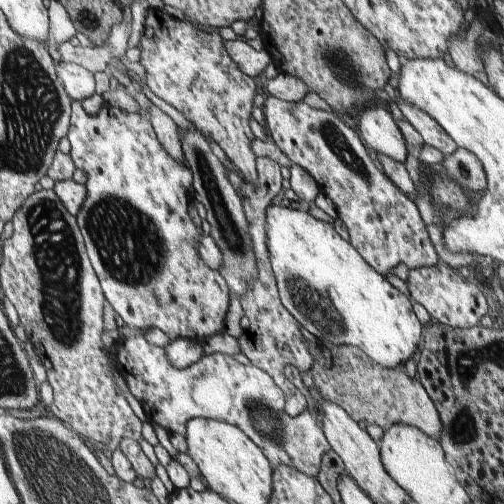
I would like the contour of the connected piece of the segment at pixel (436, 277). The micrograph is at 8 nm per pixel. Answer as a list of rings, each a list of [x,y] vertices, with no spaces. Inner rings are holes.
[[[443,260],[434,266],[409,270],[407,283],[411,300],[416,300],[430,313],[432,321],[467,329],[480,326],[482,316],[488,313],[486,298],[478,287],[465,279],[457,269],[453,269]]]

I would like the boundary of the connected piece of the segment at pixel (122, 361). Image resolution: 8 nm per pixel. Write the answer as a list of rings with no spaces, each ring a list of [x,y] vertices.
[[[116,333],[114,341],[116,344],[113,349],[114,360],[121,370],[121,376],[130,392],[142,405],[144,412],[150,418],[150,422],[156,422],[170,434],[178,432],[178,434],[184,436],[187,433],[187,422],[194,417],[231,423],[240,427],[240,430],[243,430],[244,434],[247,434],[248,438],[251,438],[252,442],[255,442],[256,446],[263,450],[272,466],[286,465],[314,478],[319,475],[324,453],[332,448],[323,431],[318,402],[314,399],[314,396],[308,396],[310,406],[307,406],[298,416],[292,417],[284,411],[286,398],[280,387],[274,383],[272,377],[254,365],[244,365],[238,362],[232,355],[224,353],[204,355],[192,366],[177,369],[168,362],[165,347],[160,348],[150,344],[145,336],[132,336],[130,338],[124,334]]]

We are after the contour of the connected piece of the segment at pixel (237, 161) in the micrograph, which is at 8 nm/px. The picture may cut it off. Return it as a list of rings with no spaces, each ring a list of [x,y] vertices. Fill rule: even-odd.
[[[163,9],[147,10],[144,20],[143,32],[140,38],[140,64],[145,68],[146,84],[148,88],[162,98],[164,102],[171,104],[184,118],[193,124],[193,128],[202,133],[208,140],[216,144],[226,153],[226,156],[234,162],[234,166],[242,172],[246,183],[257,183],[256,154],[250,150],[250,142],[254,140],[254,134],[248,126],[256,96],[256,82],[246,76],[244,71],[234,62],[225,47],[225,40],[220,37],[218,31],[207,32],[196,28],[188,20],[178,20]]]

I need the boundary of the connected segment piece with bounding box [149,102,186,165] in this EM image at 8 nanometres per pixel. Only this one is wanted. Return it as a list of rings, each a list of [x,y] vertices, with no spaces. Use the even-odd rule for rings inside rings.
[[[151,102],[150,122],[155,130],[156,136],[160,144],[178,163],[186,164],[185,156],[179,139],[179,126],[168,116],[162,112],[156,105]]]

